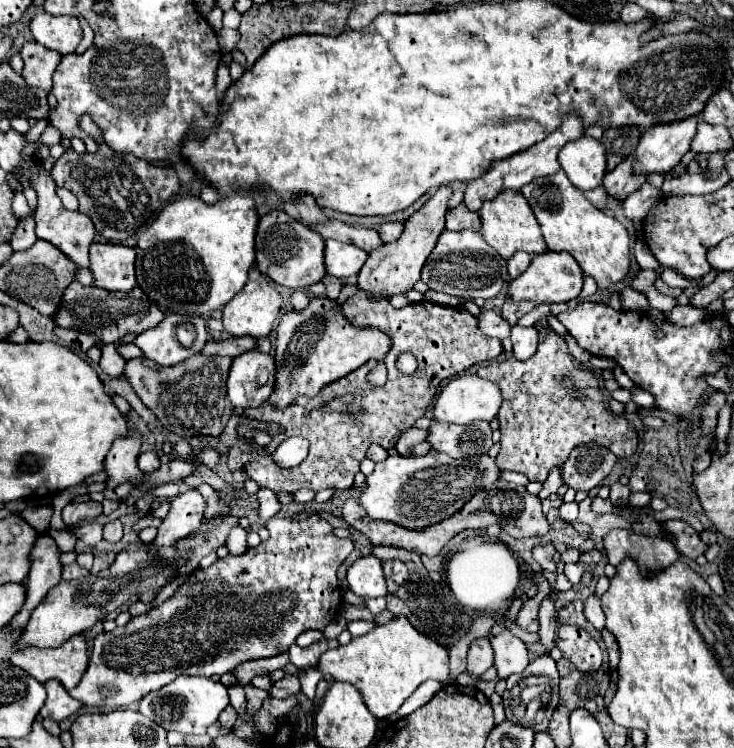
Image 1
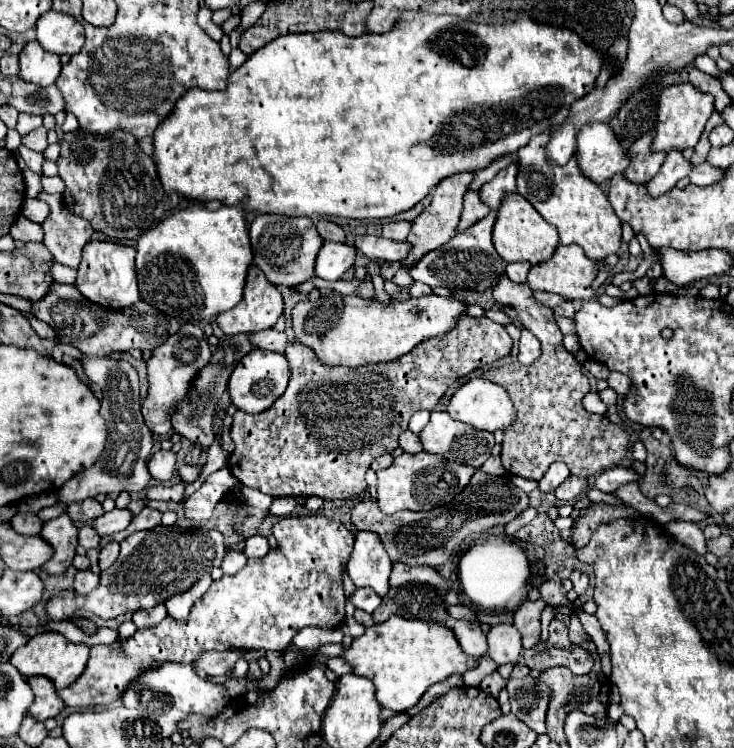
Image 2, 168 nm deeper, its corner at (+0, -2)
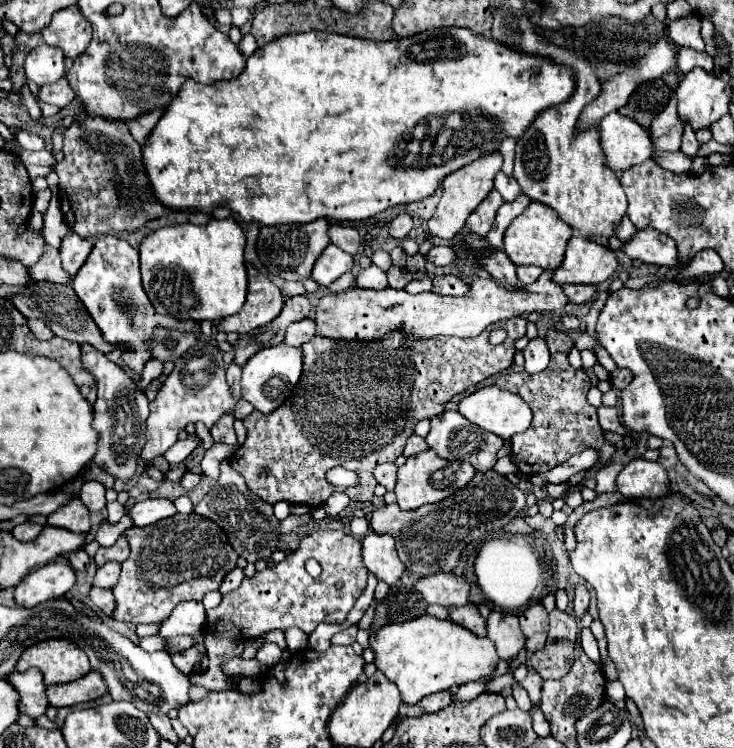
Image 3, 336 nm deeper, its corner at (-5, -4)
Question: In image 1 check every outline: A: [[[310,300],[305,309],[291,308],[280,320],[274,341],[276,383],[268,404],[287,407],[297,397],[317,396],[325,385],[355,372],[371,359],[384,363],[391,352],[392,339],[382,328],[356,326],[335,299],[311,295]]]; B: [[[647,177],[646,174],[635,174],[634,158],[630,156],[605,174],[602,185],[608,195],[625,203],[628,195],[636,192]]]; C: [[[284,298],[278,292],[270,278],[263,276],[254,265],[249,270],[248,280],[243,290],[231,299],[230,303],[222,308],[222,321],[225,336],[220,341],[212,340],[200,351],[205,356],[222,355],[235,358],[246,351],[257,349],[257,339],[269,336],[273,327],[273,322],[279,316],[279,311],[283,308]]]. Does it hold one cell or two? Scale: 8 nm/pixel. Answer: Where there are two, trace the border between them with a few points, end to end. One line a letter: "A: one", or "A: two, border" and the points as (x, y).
A: one
B: one
C: two, border (225, 335), (240, 336), (242, 334), (250, 334), (257, 338)

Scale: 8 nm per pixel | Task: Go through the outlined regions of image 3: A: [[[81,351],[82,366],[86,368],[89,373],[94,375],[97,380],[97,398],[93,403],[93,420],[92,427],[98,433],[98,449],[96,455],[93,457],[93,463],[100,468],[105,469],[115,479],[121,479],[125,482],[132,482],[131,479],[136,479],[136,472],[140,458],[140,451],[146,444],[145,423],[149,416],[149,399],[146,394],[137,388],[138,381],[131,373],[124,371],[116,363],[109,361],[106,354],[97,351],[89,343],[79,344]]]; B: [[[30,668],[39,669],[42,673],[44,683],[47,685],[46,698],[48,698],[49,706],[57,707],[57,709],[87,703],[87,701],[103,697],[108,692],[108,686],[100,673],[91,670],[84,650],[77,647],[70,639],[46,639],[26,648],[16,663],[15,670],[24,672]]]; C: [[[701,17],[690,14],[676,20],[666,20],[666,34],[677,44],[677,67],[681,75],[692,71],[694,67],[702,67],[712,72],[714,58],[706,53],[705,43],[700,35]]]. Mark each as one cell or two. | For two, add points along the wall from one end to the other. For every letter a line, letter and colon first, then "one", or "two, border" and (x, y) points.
A: one
B: two, border (90, 670), (70, 682), (47, 685)
C: two, border (678, 47), (680, 45), (689, 46), (692, 49), (704, 51)

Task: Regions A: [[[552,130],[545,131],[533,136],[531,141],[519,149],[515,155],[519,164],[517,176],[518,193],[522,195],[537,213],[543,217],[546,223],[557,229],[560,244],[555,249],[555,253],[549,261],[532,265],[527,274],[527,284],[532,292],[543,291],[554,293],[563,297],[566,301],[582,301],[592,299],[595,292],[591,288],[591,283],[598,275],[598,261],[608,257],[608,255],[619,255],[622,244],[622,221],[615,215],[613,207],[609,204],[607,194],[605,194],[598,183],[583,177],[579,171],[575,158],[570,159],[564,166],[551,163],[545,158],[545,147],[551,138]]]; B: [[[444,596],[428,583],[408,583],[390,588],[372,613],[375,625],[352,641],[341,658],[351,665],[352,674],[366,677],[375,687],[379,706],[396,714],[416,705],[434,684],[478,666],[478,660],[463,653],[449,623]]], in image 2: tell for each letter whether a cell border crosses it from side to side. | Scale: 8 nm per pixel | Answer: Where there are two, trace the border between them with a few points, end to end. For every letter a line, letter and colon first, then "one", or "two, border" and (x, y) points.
A: two, border (560, 244), (576, 244), (588, 258), (596, 262)
B: two, border (375, 624), (398, 613), (404, 618), (448, 625)

